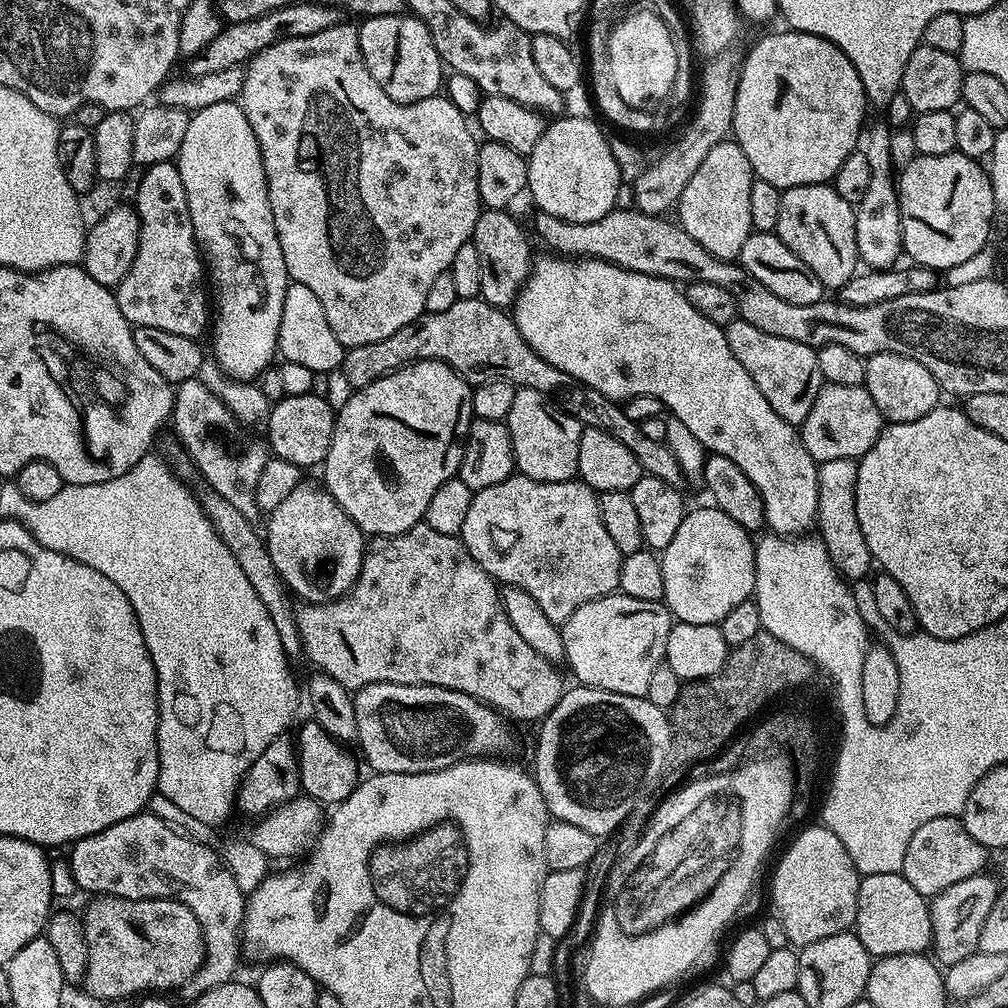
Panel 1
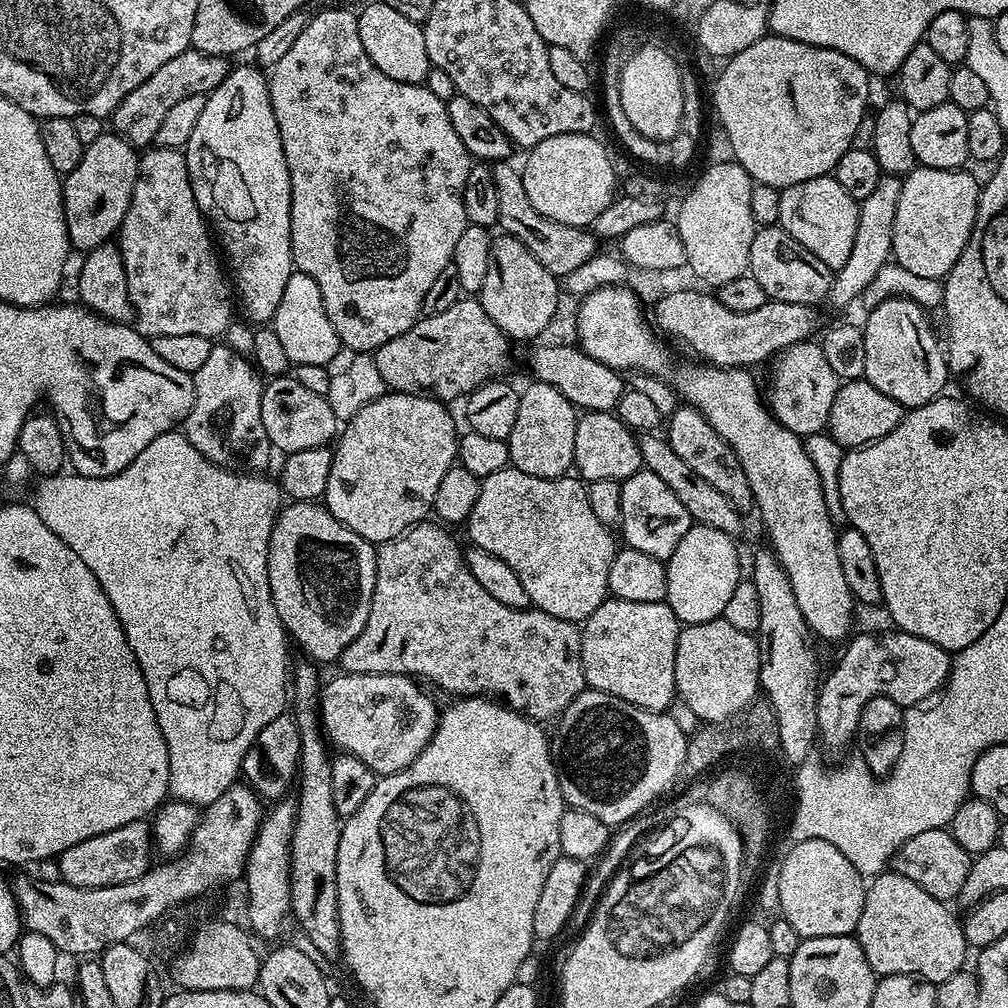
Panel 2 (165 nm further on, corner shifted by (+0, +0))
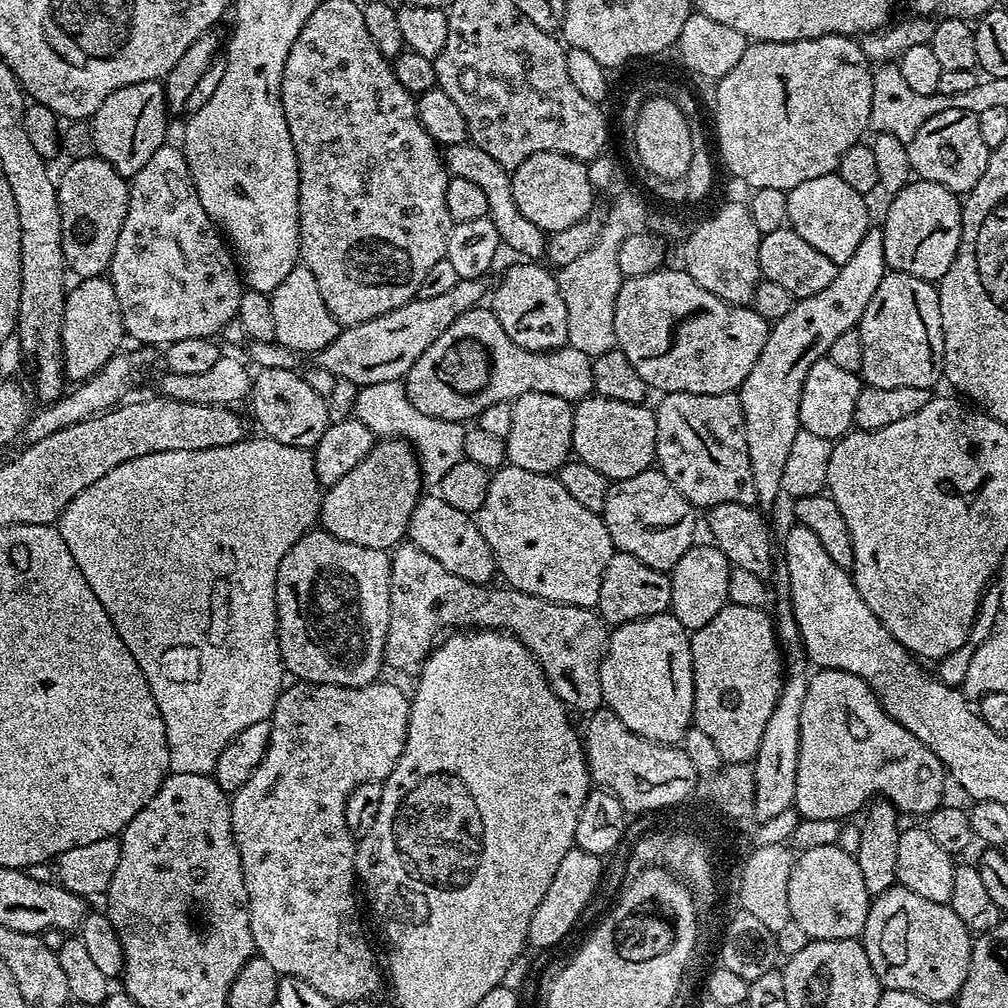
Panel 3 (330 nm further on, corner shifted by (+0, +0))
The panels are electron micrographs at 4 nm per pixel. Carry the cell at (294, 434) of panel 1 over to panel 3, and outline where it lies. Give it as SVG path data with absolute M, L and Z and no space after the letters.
M259 369L252 378L251 404L252 416L260 427L259 431L274 442L282 442L286 446L309 450L315 448L330 423L329 401L319 396L296 370Z

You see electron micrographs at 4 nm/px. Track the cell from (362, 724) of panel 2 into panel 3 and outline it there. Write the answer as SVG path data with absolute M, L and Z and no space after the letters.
M292 682L281 691L278 702L274 706L270 717L270 742L266 754L262 758L262 762L258 762L258 770L254 770L254 774L250 774L250 778L246 778L246 782L240 789L231 797L232 805L232 833L236 839L238 846L238 854L242 862L242 874L246 882L246 890L248 891L248 909L252 917L250 918L250 930L254 934L254 946L258 955L266 958L266 962L270 962L270 966L274 966L274 970L280 973L281 976L293 976L294 978L302 978L302 982L310 982L310 986L314 986L314 990L319 990L320 993L326 994L326 998L336 1001L337 1005L342 1002L354 1002L359 1000L367 1002L372 995L380 988L380 976L382 980L382 964L376 961L376 956L372 953L372 944L364 937L364 928L360 925L360 916L356 913L356 896L358 900L358 884L356 879L356 845L357 841L350 834L350 830L346 826L346 798L350 798L350 794L354 790L354 786L362 786L362 782L370 782L371 780L384 781L394 770L394 766L398 762L398 758L404 753L406 746L406 738L408 737L408 709L410 707L409 697L404 696L404 692L396 684L384 684L385 682L377 682L375 684L367 684L361 688L347 688L346 686L334 686L333 684L310 684L307 682Z

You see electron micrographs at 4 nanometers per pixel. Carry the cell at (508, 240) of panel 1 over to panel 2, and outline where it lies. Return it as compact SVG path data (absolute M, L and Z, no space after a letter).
M497 235L492 242L490 250L490 266L486 269L486 282L482 282L482 290L478 293L480 305L486 310L486 314L490 314L490 318L508 335L513 341L516 340L532 340L535 336L540 336L552 324L552 319L556 316L556 311L560 308L560 288L562 292L562 284L557 276L550 274L550 270L546 270L546 266L542 266L542 262L538 262L538 258L534 258L534 254L530 254L530 250L526 250L526 246L522 246L522 242L518 242L518 238L513 236Z

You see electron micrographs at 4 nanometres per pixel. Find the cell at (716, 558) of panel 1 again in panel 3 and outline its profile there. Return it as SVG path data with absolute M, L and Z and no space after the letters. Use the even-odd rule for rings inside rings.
M697 543L686 550L682 558L671 570L672 577L672 606L671 613L682 622L682 626L695 630L706 626L718 610L722 610L728 603L728 583L730 582L730 565L726 554L716 547L715 543ZM700 544L700 545L699 545Z

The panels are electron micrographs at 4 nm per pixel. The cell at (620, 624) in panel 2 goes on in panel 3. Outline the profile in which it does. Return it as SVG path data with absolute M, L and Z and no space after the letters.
M671 611L615 625L608 637L604 661L600 664L600 685L603 707L609 708L622 722L622 726L626 726L626 730L634 730L634 734L653 744L679 745L686 730L694 724L694 670L689 629L684 628Z

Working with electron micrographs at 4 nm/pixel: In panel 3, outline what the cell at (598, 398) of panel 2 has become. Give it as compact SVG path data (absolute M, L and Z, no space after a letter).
M477 306L462 314L410 366L403 384L409 400L422 414L468 422L494 402L517 400L522 394L554 394L573 402L587 400L594 392L593 357L567 346L552 352L531 352L506 338L506 330L491 307Z

